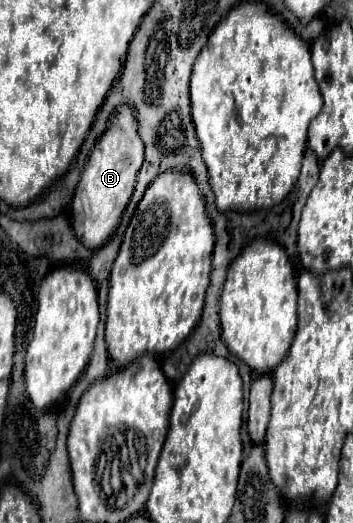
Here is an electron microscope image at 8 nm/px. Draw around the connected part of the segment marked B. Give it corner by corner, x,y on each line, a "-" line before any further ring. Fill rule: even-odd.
119,106
109,128
93,148
89,162
81,174
81,180
75,188
75,198
73,198
75,214
71,226
77,240
83,246
97,250
117,230
121,216
135,190
135,178
141,164
143,164
143,140
137,134
135,114
129,106

